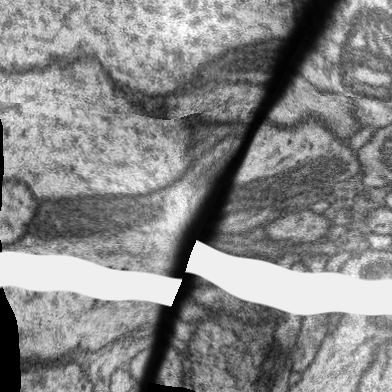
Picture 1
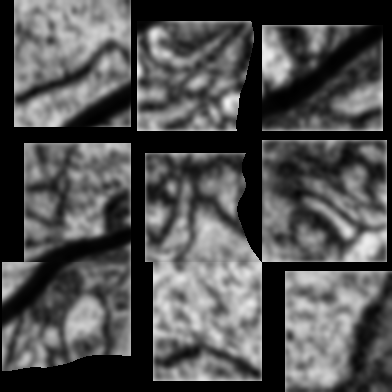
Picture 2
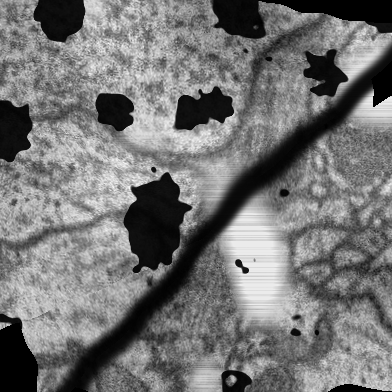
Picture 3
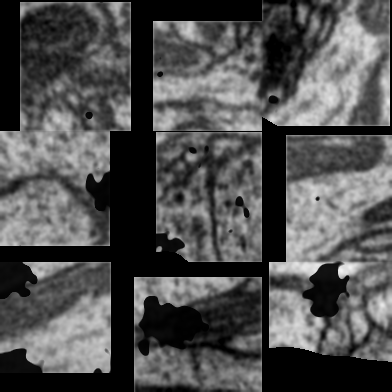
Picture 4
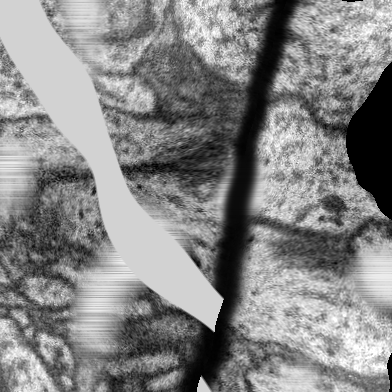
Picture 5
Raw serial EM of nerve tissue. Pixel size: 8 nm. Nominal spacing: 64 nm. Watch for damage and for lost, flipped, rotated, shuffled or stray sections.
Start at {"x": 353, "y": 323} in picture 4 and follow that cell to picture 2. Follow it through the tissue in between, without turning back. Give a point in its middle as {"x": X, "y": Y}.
{"x": 52, "y": 338}

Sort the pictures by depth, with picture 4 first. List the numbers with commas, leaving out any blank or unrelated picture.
4, 1, 5, 2, 3

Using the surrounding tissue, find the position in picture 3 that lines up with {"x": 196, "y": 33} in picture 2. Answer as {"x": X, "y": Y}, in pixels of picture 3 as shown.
{"x": 365, "y": 163}

